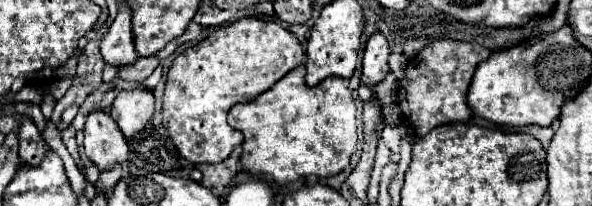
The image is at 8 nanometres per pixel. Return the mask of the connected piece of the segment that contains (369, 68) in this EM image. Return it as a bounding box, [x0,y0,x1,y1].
[362,32,390,86]

